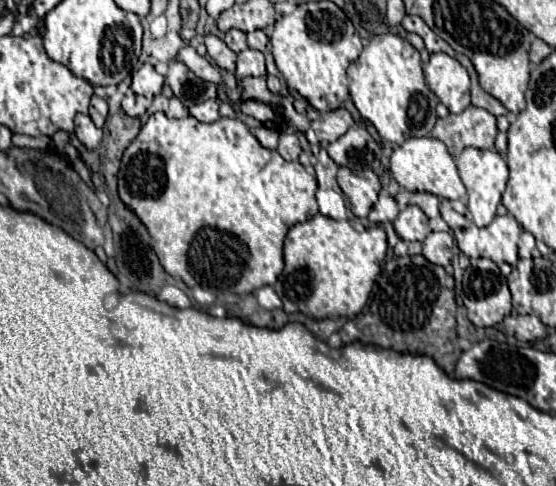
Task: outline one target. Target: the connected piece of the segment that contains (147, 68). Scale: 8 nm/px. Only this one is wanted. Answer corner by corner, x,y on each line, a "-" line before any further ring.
144,63
132,73
131,89
137,95
153,99
162,92
164,82
164,77
158,74
152,65

